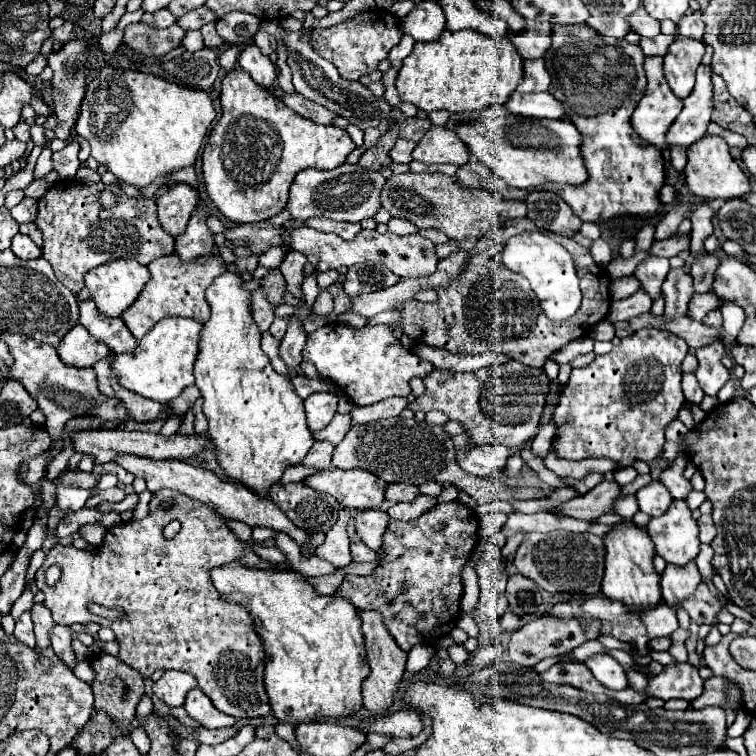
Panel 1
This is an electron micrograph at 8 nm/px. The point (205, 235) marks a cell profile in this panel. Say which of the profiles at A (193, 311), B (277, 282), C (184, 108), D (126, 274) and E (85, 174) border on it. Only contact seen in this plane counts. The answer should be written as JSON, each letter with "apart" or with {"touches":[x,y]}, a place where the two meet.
{"A":{"touches":[191,260]},"B":"apart","C":"apart","D":"apart","E":"apart"}

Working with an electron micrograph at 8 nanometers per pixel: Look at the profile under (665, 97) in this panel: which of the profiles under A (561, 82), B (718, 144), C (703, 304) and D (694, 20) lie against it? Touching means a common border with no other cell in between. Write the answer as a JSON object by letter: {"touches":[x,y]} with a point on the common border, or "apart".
{"A":{"touches":[635,108]},"B":"apart","C":"apart","D":"apart"}

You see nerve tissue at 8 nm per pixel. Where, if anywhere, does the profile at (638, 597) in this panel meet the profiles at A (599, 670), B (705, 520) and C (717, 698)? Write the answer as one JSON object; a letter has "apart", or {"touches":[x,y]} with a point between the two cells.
{"A":"apart","B":"apart","C":"apart"}

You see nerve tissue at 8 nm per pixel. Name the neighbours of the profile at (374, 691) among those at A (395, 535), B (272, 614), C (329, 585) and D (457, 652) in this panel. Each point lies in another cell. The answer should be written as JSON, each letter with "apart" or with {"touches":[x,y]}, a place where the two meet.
{"A":{"touches":[386,626]},"B":{"touches":[366,656]},"C":"apart","D":"apart"}

